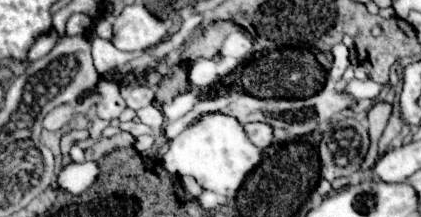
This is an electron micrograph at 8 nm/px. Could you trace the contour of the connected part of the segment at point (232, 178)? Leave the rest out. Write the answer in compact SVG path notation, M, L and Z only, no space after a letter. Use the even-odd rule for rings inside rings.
M206 113L200 123L184 129L174 141L170 141L170 149L162 157L162 165L172 175L194 177L202 189L216 191L224 197L234 197L246 175L260 163L260 159L262 151L246 139L244 127L236 119Z

